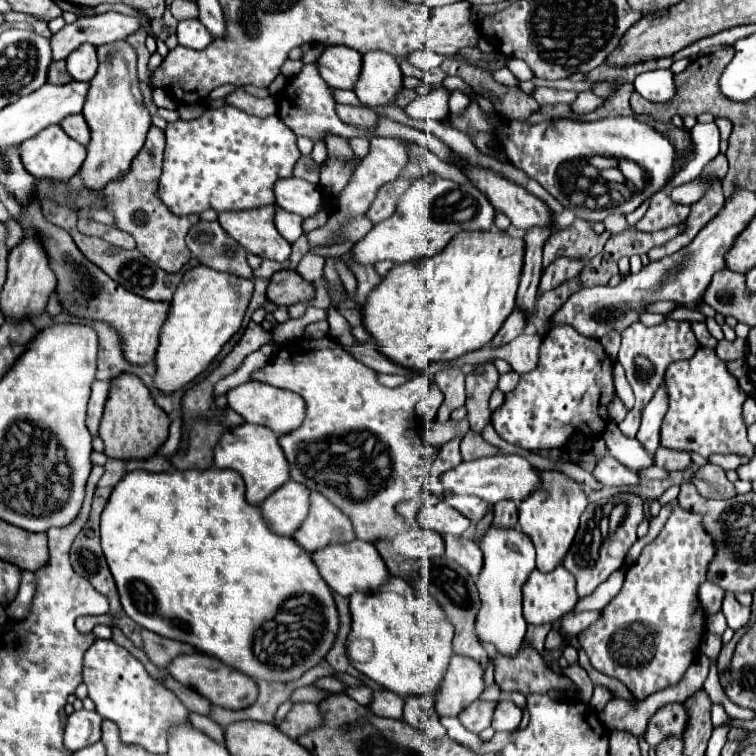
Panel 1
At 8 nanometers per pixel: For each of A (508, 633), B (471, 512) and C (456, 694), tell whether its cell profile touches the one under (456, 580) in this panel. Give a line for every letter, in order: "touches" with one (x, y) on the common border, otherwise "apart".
A: touches (478, 610)
B: apart
C: touches (471, 658)

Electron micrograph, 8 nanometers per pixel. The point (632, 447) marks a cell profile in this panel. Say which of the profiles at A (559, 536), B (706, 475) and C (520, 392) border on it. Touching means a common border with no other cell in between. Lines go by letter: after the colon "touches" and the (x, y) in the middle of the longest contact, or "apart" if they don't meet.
A: apart
B: apart
C: touches (604, 428)

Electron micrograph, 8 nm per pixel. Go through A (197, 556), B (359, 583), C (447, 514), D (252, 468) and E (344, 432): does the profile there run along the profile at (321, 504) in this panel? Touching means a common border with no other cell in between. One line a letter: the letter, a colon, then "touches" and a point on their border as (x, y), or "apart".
A: touches (301, 545)
B: touches (333, 545)
C: apart
D: apart
E: touches (338, 509)

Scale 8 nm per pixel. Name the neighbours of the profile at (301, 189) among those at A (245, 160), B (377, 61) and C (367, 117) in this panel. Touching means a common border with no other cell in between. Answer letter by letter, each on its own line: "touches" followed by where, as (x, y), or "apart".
A: touches (274, 186)
B: apart
C: apart

